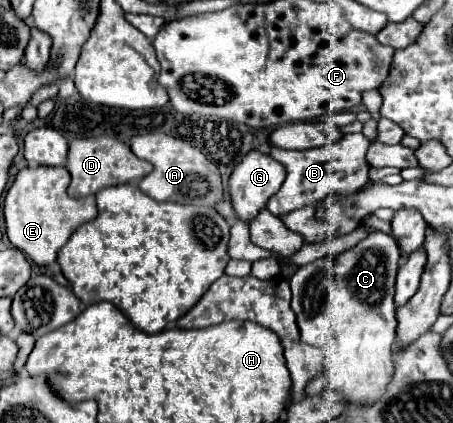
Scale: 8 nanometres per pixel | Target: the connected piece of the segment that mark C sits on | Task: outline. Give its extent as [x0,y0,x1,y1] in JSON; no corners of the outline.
[289,232,399,406]

